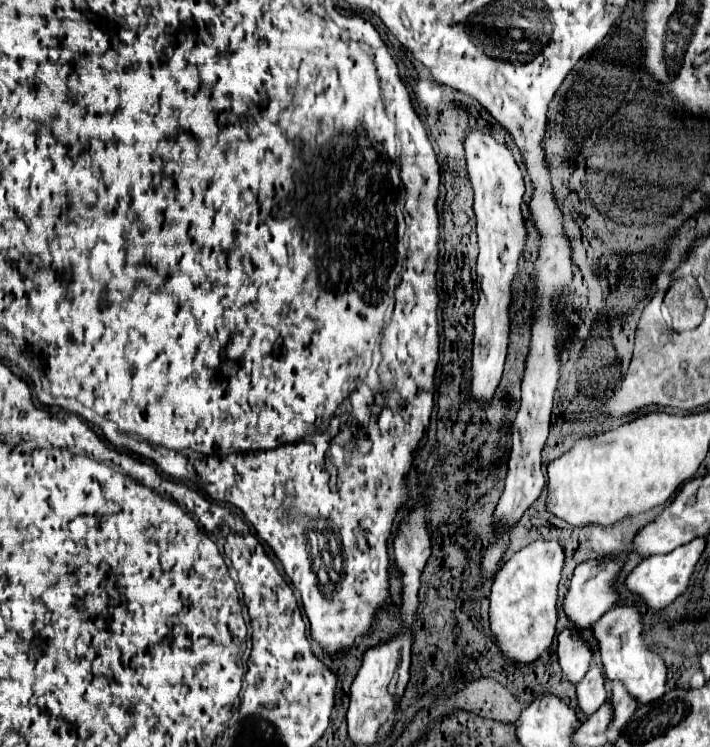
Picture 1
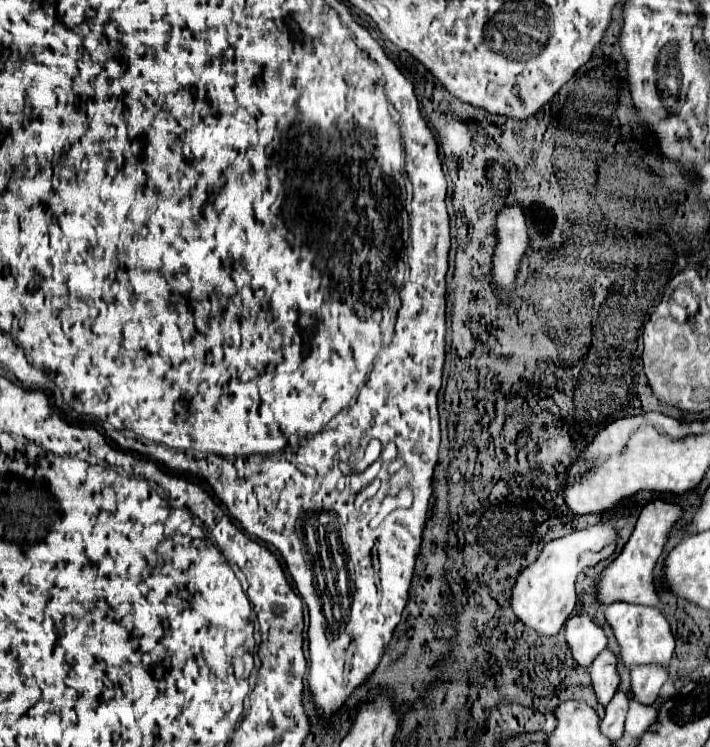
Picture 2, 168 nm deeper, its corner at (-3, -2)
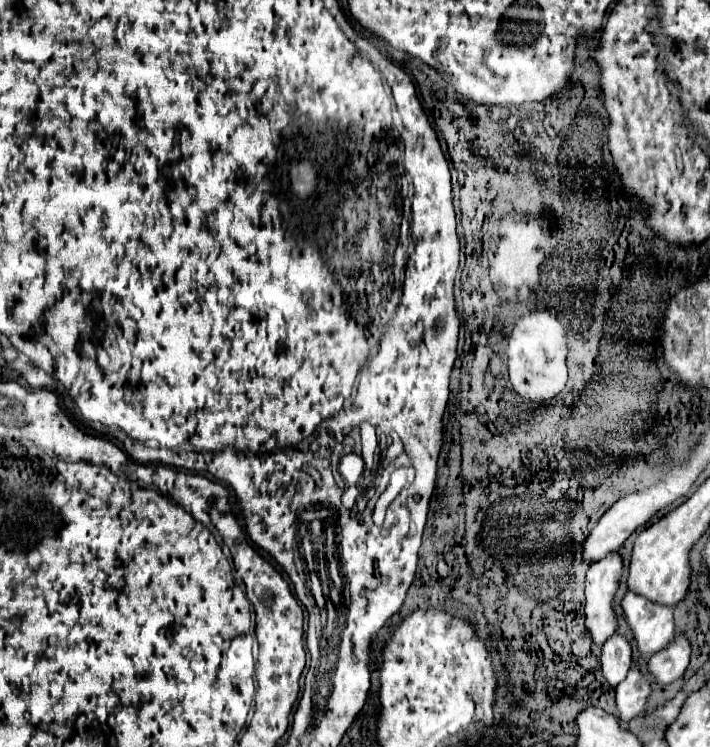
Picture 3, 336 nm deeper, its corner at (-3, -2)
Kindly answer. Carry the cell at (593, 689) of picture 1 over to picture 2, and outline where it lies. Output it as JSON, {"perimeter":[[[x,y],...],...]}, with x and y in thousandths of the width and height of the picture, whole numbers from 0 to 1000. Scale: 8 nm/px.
{"perimeter":[[[856,867],[848,870],[834,886],[831,905],[834,905],[834,924],[842,934],[842,942],[854,945],[873,916],[873,908],[868,902],[868,878]]]}

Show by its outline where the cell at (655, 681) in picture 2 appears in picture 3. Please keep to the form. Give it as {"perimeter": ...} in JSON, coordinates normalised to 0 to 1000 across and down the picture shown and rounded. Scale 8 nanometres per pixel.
{"perimeter":[[[949,849],[949,859],[932,867],[913,884],[913,897],[930,916],[944,916],[961,908],[972,886],[972,859],[963,849]]]}

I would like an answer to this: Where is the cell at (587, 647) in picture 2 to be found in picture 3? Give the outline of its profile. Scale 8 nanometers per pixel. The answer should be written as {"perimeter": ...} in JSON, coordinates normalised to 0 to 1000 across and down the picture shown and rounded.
{"perimeter":[[[859,739],[856,747],[848,747],[837,755],[831,755],[828,760],[828,768],[825,768],[825,841],[834,851],[834,857],[839,862],[851,862],[870,841],[870,825],[862,814],[862,806],[865,806],[865,798],[868,798],[868,790],[870,790],[870,779],[876,774],[876,766],[879,766],[879,752],[876,752],[876,744],[870,739]]]}

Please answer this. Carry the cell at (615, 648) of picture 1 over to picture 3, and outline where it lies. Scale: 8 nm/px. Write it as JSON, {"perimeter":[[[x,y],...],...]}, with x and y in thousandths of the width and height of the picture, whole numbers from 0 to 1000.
{"perimeter":[[[882,793],[876,803],[876,814],[896,851],[901,876],[915,878],[930,873],[935,865],[941,865],[949,849],[949,830],[944,811],[932,811],[915,806],[913,801],[904,801],[901,795]]]}

